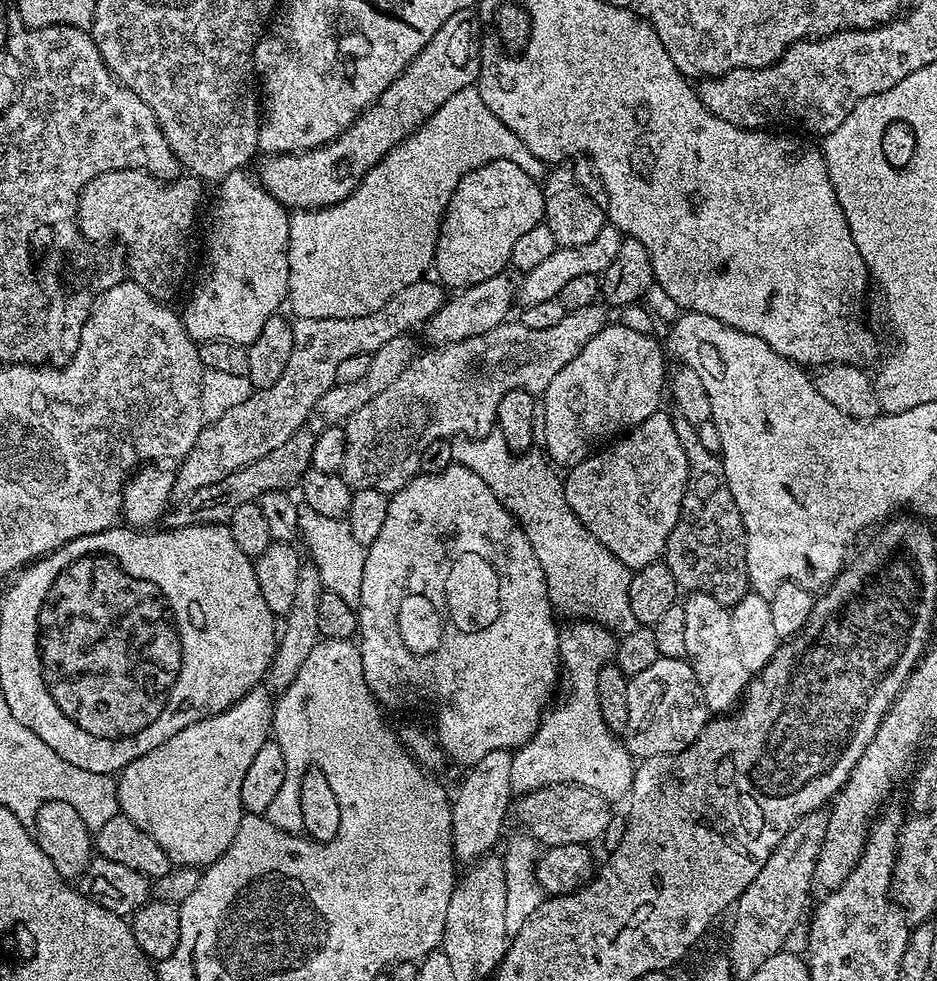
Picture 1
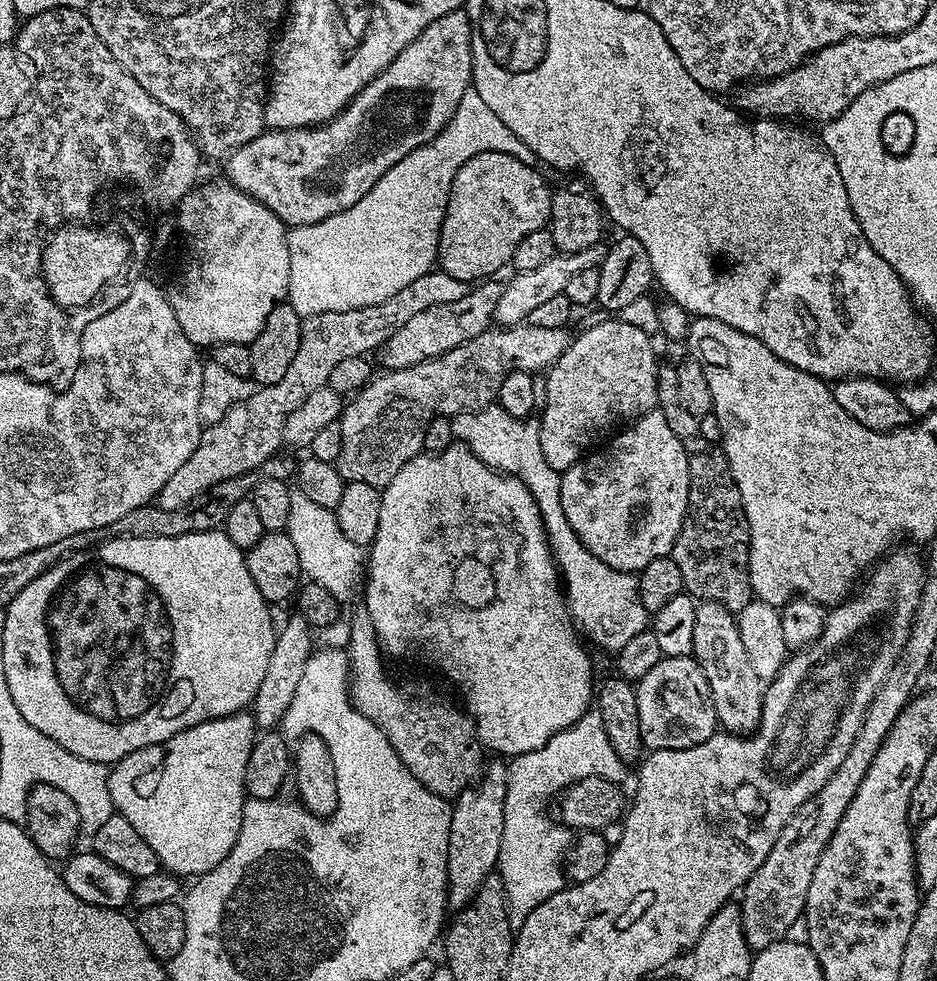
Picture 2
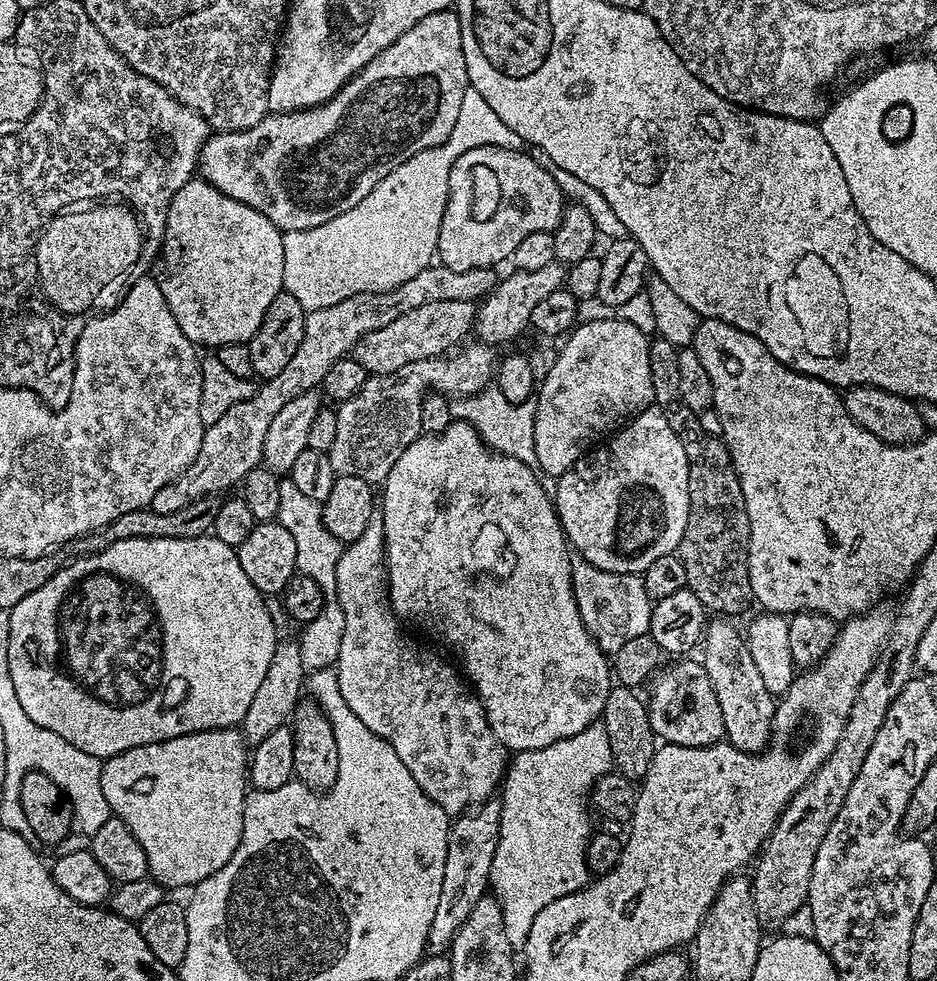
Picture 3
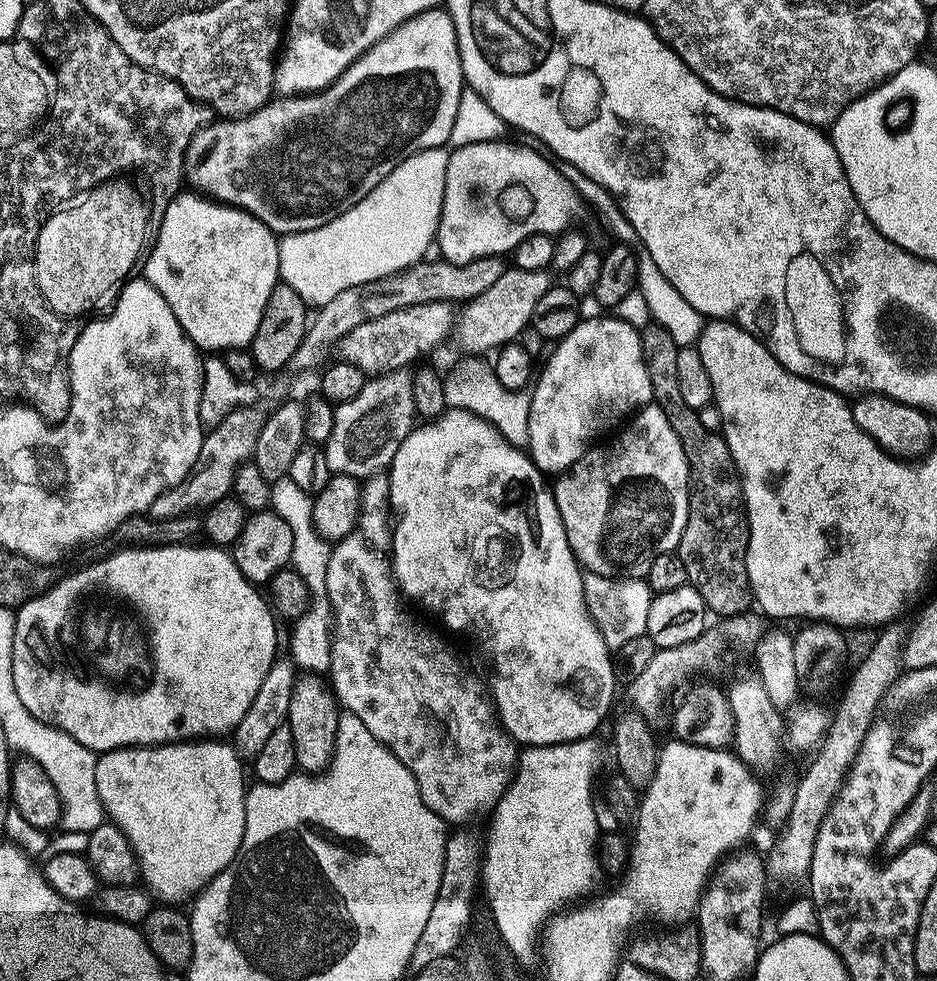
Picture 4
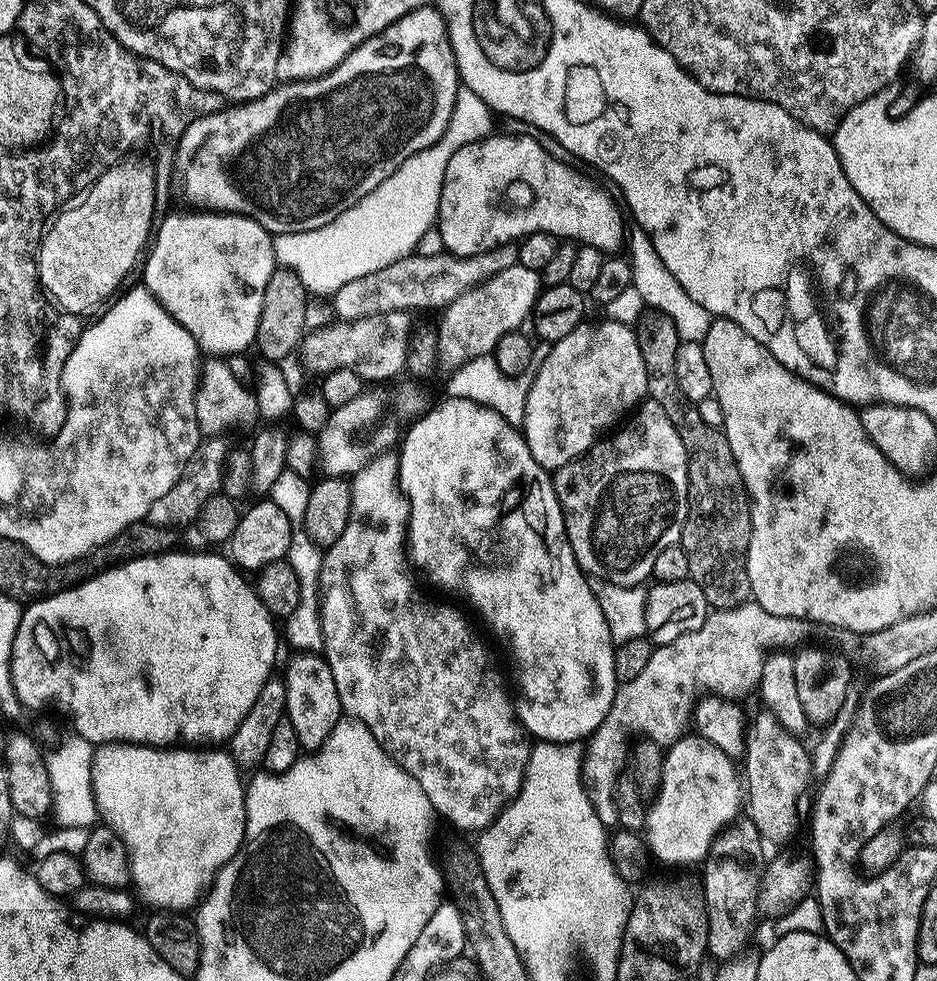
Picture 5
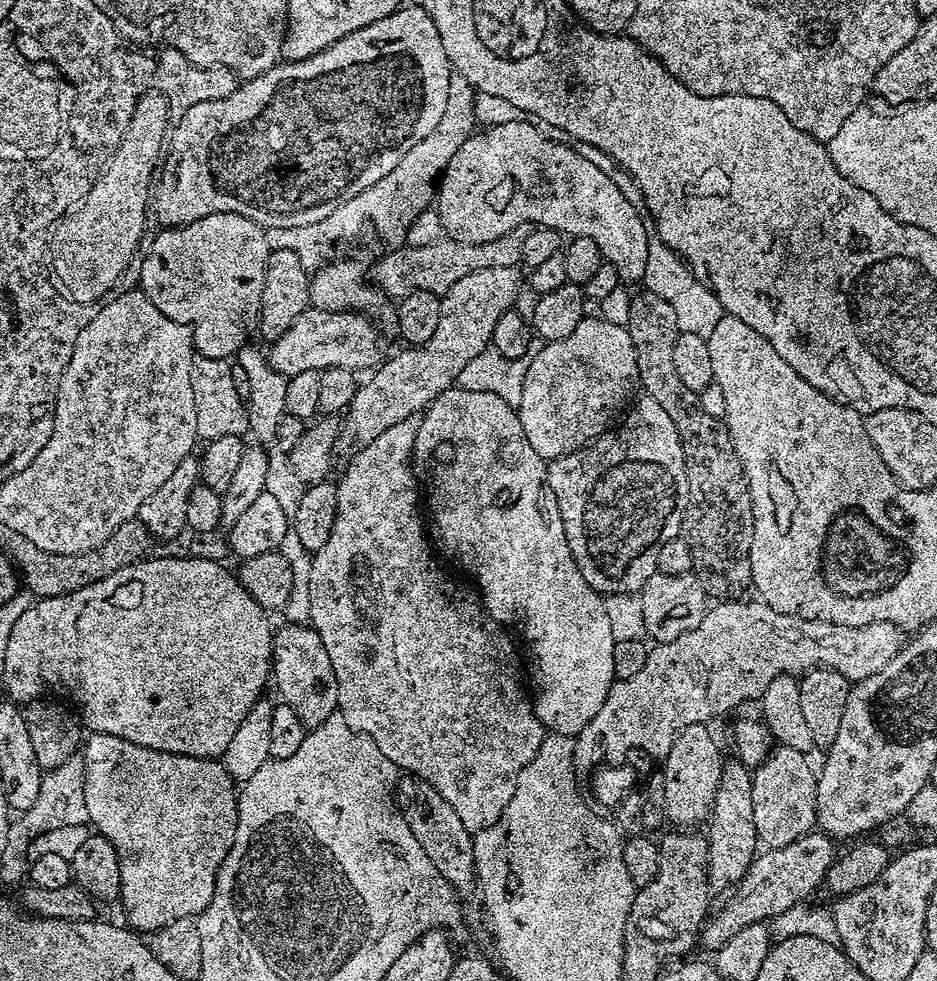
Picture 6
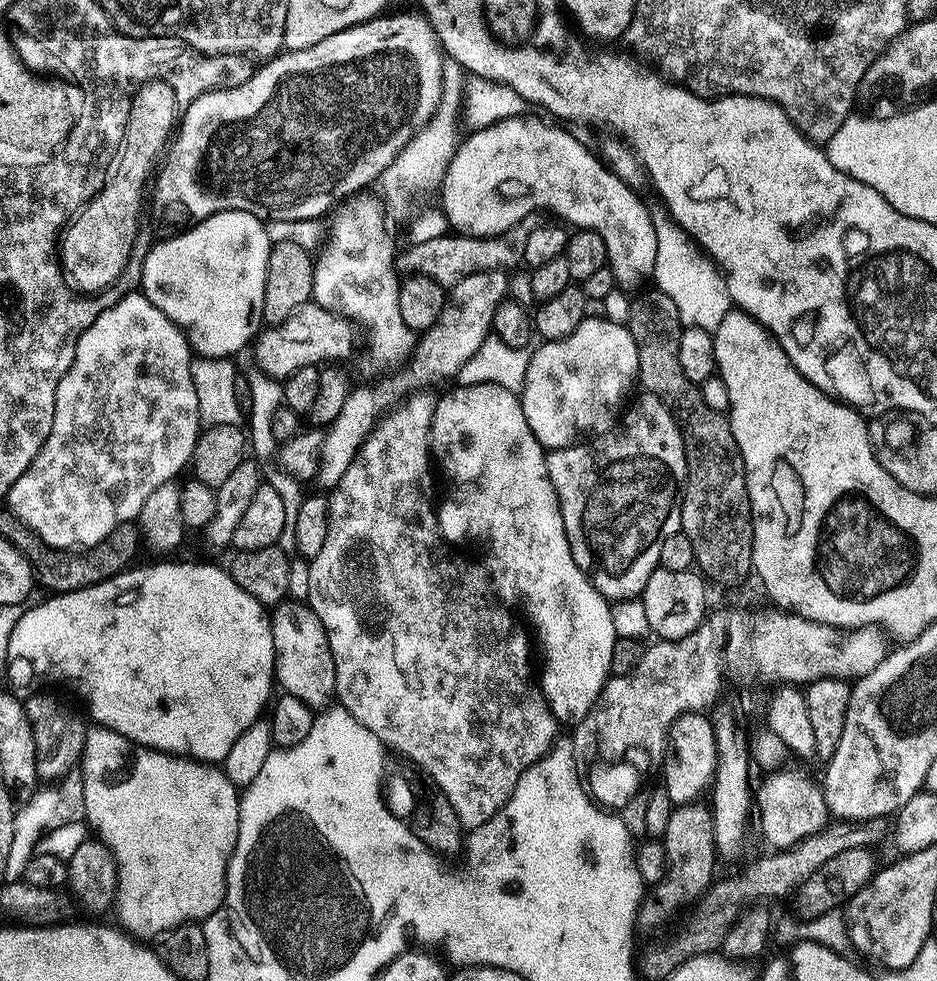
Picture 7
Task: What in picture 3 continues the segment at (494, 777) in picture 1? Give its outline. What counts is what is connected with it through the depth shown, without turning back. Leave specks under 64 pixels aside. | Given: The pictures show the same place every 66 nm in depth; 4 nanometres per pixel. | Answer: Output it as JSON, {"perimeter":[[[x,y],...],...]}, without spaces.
{"perimeter":[[[497,799],[477,804],[475,808],[460,813],[451,821],[448,841],[442,844],[442,867],[440,870],[440,894],[438,910],[434,910],[434,922],[426,944],[433,953],[440,954],[448,950],[452,939],[467,916],[474,909],[475,902],[486,895],[492,879],[492,862],[500,837],[500,803]]]}

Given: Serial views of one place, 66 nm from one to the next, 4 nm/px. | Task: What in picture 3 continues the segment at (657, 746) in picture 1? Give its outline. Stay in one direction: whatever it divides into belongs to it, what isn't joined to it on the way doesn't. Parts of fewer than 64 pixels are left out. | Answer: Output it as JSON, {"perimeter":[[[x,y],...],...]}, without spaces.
{"perimeter":[[[684,660],[681,664],[664,670],[665,668],[651,681],[652,697],[647,697],[646,700],[652,733],[663,743],[676,744],[679,748],[709,748],[711,744],[721,743],[725,739],[722,706],[718,704],[714,686],[710,686],[710,678],[703,663],[696,661],[695,664],[692,660]]]}

